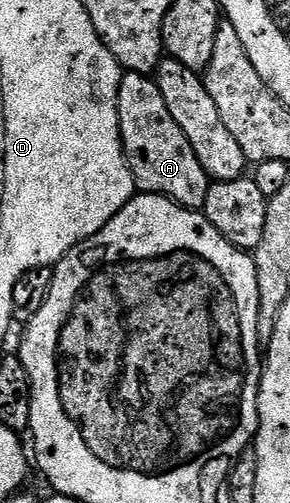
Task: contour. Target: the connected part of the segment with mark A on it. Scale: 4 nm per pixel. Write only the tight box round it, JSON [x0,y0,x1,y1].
[118,73,212,211]

